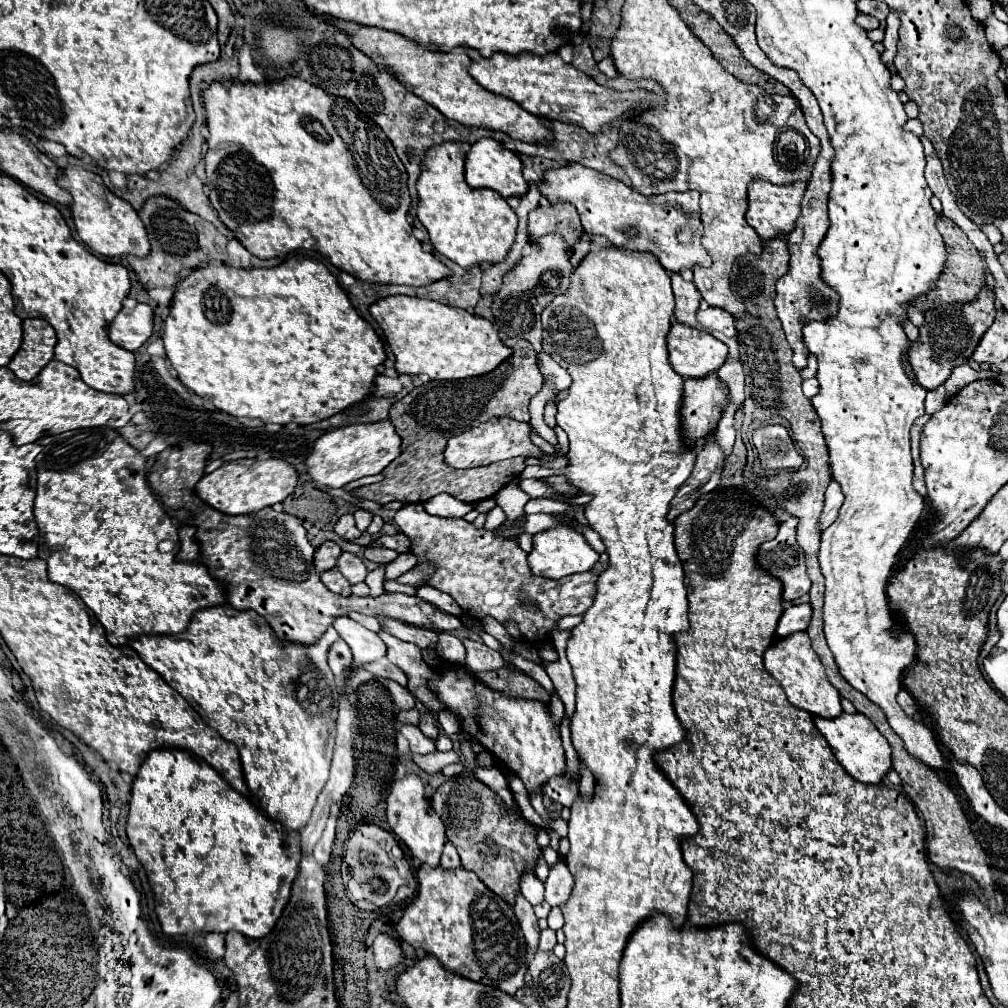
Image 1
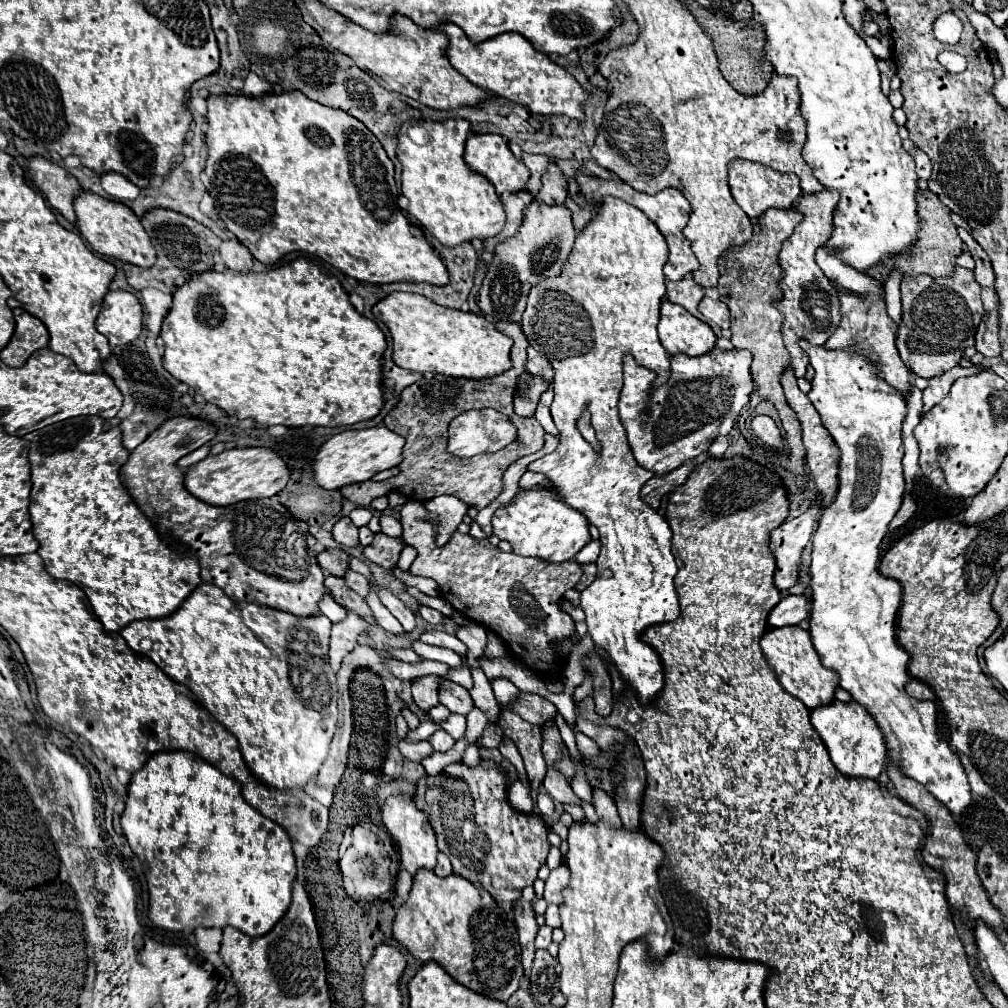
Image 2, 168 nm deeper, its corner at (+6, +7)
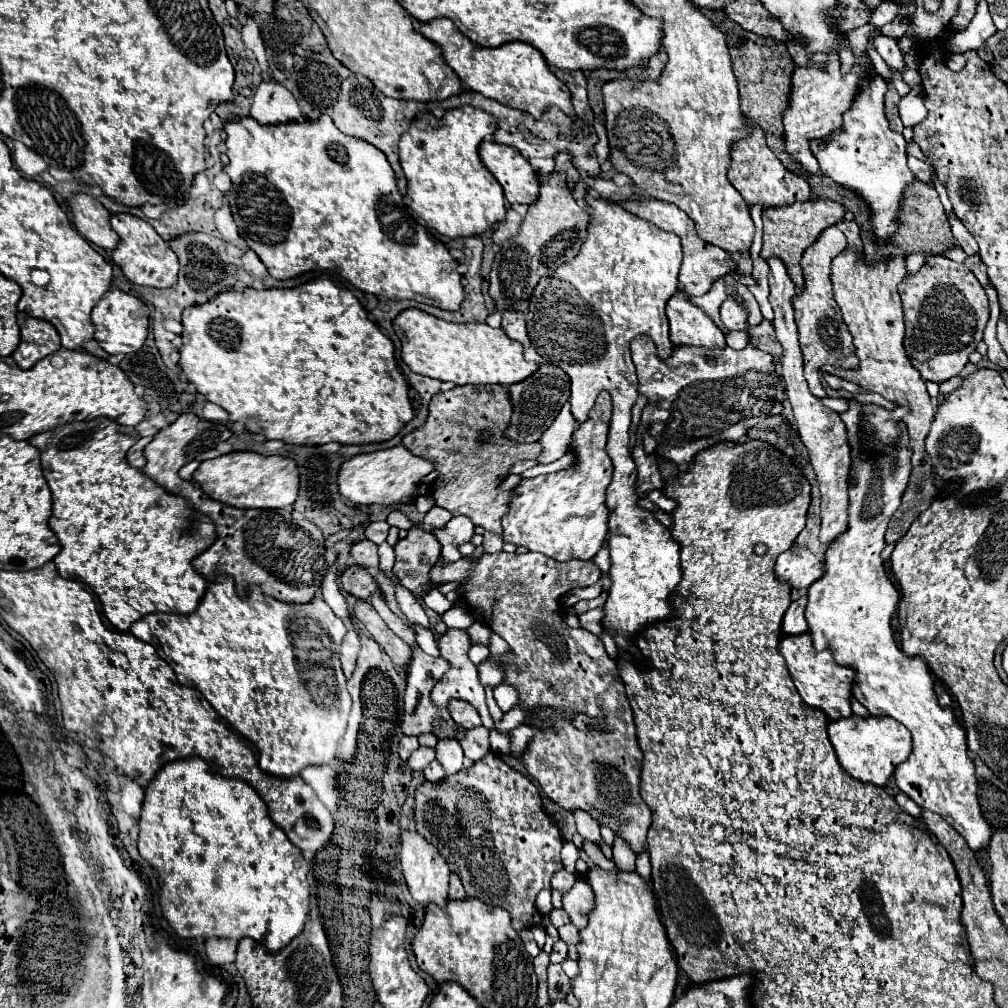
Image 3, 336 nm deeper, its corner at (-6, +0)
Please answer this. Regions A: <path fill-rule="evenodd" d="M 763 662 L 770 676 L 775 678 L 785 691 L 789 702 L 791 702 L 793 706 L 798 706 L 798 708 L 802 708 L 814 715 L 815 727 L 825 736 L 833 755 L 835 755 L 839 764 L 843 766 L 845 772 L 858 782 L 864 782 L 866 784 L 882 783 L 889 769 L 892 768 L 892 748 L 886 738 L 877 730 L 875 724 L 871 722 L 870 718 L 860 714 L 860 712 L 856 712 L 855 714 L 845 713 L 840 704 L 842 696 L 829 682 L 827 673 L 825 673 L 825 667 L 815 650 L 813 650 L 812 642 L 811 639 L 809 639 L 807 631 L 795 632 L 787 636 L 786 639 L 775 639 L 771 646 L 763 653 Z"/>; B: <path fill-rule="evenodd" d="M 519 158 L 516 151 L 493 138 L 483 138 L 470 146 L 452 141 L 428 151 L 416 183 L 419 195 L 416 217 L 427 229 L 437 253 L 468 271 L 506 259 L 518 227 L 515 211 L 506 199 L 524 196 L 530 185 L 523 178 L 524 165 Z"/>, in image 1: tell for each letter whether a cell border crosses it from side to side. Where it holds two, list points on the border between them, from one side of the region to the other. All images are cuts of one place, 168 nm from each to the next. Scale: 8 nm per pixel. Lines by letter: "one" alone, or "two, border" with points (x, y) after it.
A: two, border (844, 711), (830, 718), (819, 715), (814, 716)
B: two, border (468, 146), (463, 162), (466, 183), (474, 188), (487, 187), (493, 189), (505, 199)

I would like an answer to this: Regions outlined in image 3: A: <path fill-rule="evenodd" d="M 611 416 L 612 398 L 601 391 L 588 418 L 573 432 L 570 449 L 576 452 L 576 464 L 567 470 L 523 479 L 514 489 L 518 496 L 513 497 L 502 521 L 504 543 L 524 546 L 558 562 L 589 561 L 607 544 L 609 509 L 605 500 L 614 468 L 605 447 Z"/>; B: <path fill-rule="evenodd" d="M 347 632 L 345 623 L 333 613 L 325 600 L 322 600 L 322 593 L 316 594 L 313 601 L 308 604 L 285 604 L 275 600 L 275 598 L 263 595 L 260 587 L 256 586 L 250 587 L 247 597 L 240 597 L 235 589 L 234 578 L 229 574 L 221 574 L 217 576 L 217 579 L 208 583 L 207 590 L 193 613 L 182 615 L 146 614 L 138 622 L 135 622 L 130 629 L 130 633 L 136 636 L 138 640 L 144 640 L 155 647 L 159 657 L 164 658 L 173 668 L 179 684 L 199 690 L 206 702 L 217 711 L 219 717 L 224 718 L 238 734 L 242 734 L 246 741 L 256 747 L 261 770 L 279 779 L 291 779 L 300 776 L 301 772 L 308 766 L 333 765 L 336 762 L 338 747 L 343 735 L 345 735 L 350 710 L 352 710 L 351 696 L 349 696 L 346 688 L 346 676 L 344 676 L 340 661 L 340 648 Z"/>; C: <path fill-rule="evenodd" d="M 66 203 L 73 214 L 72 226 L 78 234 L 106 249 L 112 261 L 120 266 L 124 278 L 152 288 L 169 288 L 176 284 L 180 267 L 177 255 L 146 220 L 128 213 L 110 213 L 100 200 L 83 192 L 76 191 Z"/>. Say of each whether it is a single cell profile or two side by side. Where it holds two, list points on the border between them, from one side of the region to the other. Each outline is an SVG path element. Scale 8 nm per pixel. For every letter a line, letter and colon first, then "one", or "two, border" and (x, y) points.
A: one
B: one
C: two, border (112, 213), (109, 216), (109, 224), (116, 233), (118, 240), (115, 247), (109, 252)

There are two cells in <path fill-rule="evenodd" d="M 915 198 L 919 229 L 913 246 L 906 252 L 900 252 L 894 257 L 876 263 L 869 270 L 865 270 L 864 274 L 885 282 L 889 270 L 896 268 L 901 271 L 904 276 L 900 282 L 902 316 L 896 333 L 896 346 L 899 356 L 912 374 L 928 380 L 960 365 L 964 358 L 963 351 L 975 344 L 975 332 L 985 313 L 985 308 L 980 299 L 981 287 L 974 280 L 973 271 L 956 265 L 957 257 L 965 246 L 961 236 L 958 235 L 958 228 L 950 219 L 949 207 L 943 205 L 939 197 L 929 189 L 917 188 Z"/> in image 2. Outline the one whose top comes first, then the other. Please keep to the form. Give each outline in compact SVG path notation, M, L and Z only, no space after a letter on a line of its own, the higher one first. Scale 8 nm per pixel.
M918 189L916 198L916 216L919 229L917 239L913 246L906 252L900 252L894 257L876 263L864 274L874 279L887 280L889 270L899 269L903 276L932 275L932 277L947 277L956 268L957 257L965 249L961 236L958 235L958 228L950 219L950 209L943 205L943 202L929 189Z
M956 265L953 273L947 277L932 277L924 274L904 276L900 282L900 296L902 316L896 333L896 346L899 356L912 374L928 380L959 366L964 358L963 351L975 344L975 332L985 313L980 299L981 287L974 280L973 271Z

